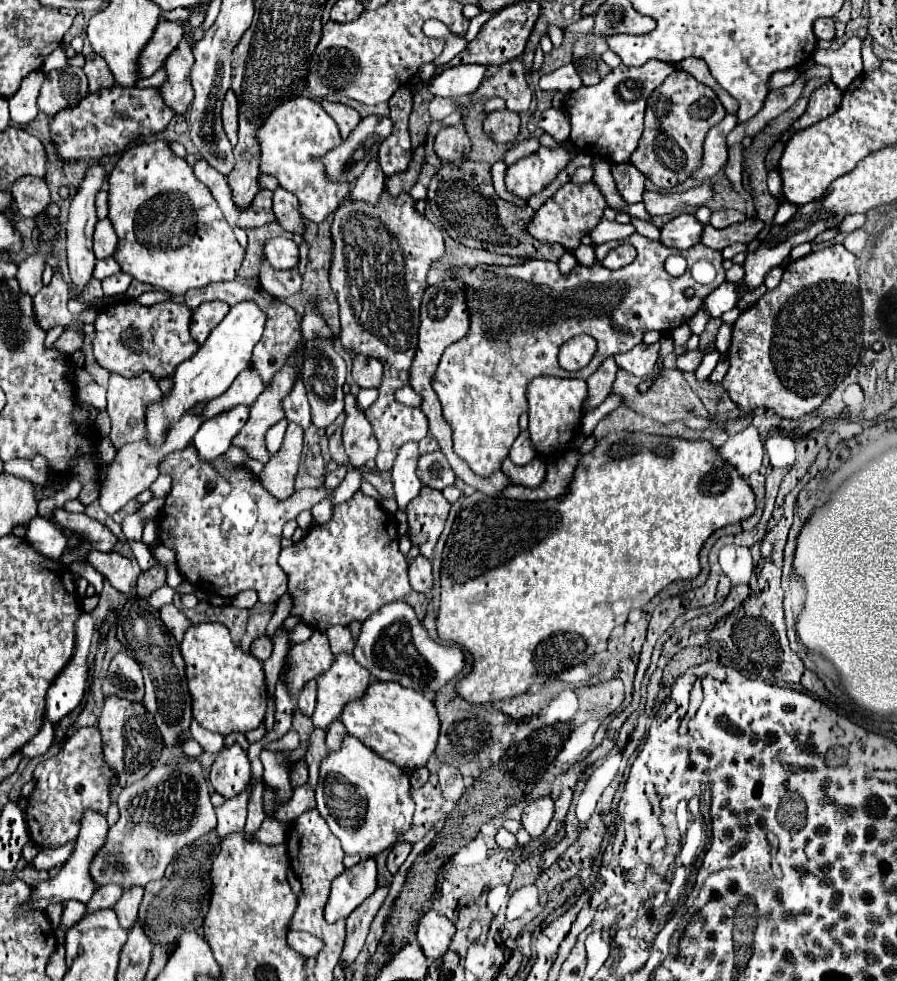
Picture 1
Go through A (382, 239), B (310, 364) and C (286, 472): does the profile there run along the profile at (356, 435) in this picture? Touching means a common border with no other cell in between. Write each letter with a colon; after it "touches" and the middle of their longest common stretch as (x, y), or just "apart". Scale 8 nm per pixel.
A: touches (373, 434)
B: touches (343, 401)
C: apart

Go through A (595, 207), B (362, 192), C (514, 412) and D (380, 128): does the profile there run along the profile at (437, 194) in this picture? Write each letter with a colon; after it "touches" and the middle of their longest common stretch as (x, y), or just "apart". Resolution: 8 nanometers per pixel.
A: touches (537, 238)
B: apart
C: touches (542, 259)
D: apart

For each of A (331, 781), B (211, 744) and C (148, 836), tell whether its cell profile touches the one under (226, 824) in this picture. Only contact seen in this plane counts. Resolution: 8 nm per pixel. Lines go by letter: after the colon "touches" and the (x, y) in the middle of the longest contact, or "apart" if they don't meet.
A: apart
B: apart
C: touches (216, 817)

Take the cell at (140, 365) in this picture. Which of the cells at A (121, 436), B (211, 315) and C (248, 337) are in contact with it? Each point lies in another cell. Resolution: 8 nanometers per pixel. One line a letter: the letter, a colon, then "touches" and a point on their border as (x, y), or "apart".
A: touches (150, 374)
B: touches (189, 329)
C: touches (185, 359)

